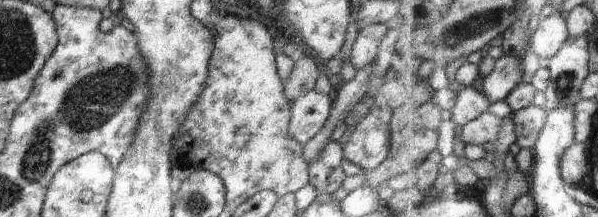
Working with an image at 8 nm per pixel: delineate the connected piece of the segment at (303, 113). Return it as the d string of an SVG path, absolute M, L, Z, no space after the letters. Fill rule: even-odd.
M313 89L292 102L288 131L299 144L309 142L320 131L329 118L333 98Z

